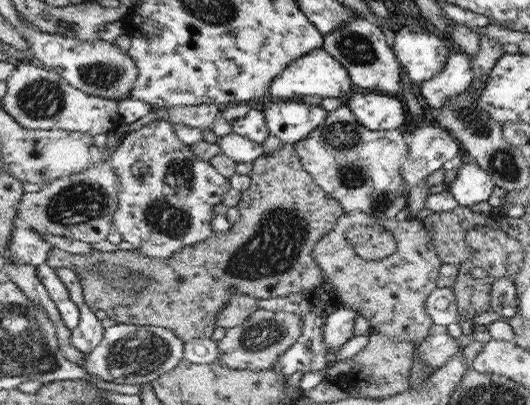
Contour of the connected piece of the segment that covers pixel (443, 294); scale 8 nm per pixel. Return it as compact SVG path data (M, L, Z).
M436 287L429 298L427 298L427 313L434 324L449 326L449 324L459 324L463 335L472 336L474 333L474 324L471 321L461 321L459 311L457 311L457 301L453 288Z

